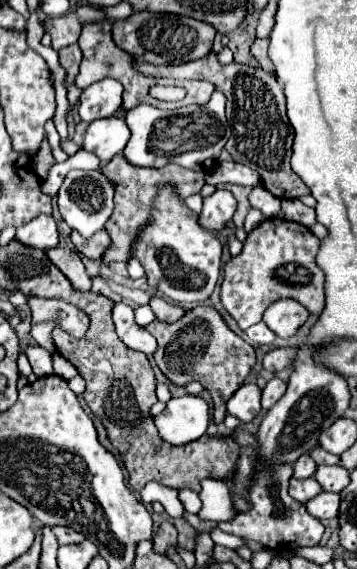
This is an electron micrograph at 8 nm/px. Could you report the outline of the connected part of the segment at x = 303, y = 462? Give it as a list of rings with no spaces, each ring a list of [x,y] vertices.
[[[302,456],[294,464],[294,478],[310,478],[316,472],[316,462],[310,456]]]

